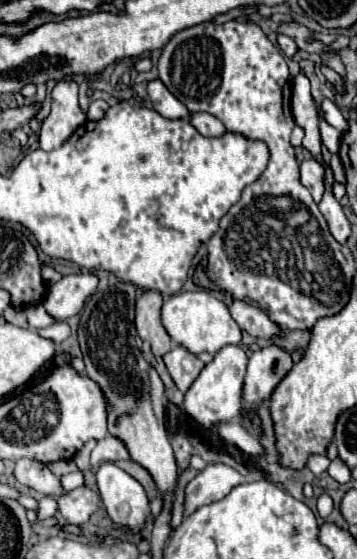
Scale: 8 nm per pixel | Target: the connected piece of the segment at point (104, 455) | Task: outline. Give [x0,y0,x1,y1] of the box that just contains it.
[90,436,130,468]

